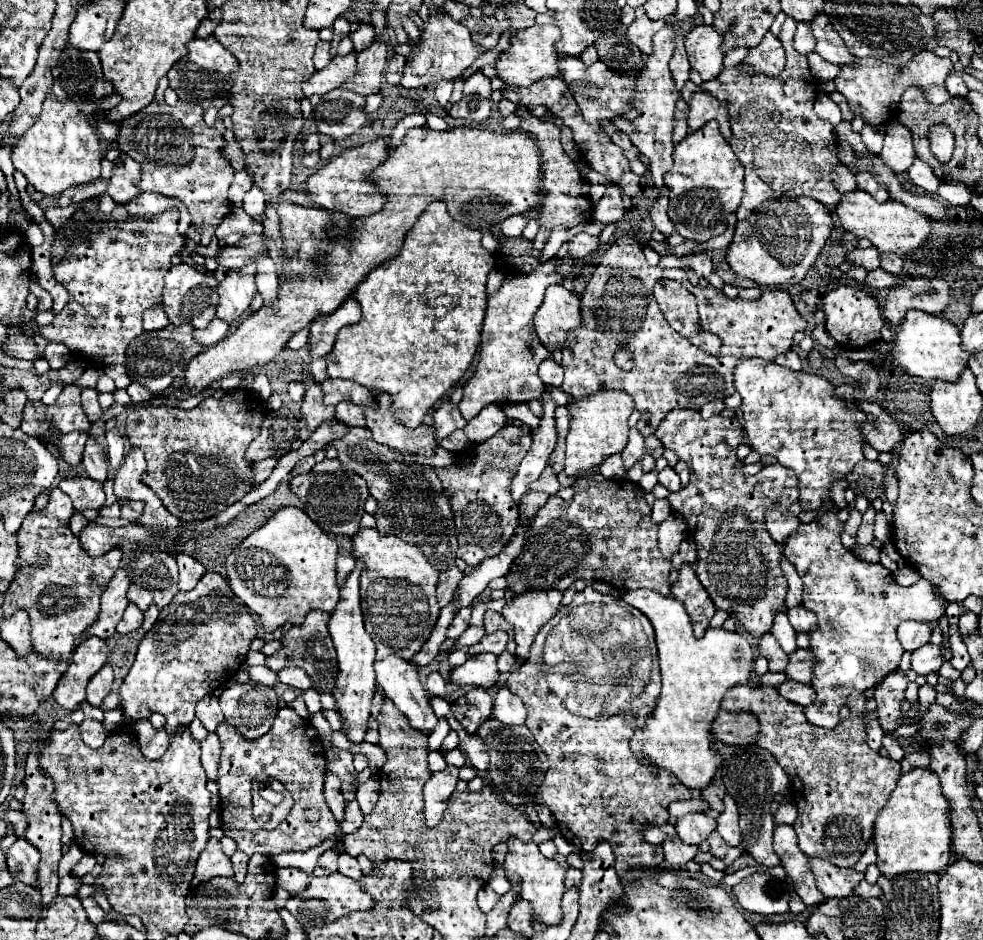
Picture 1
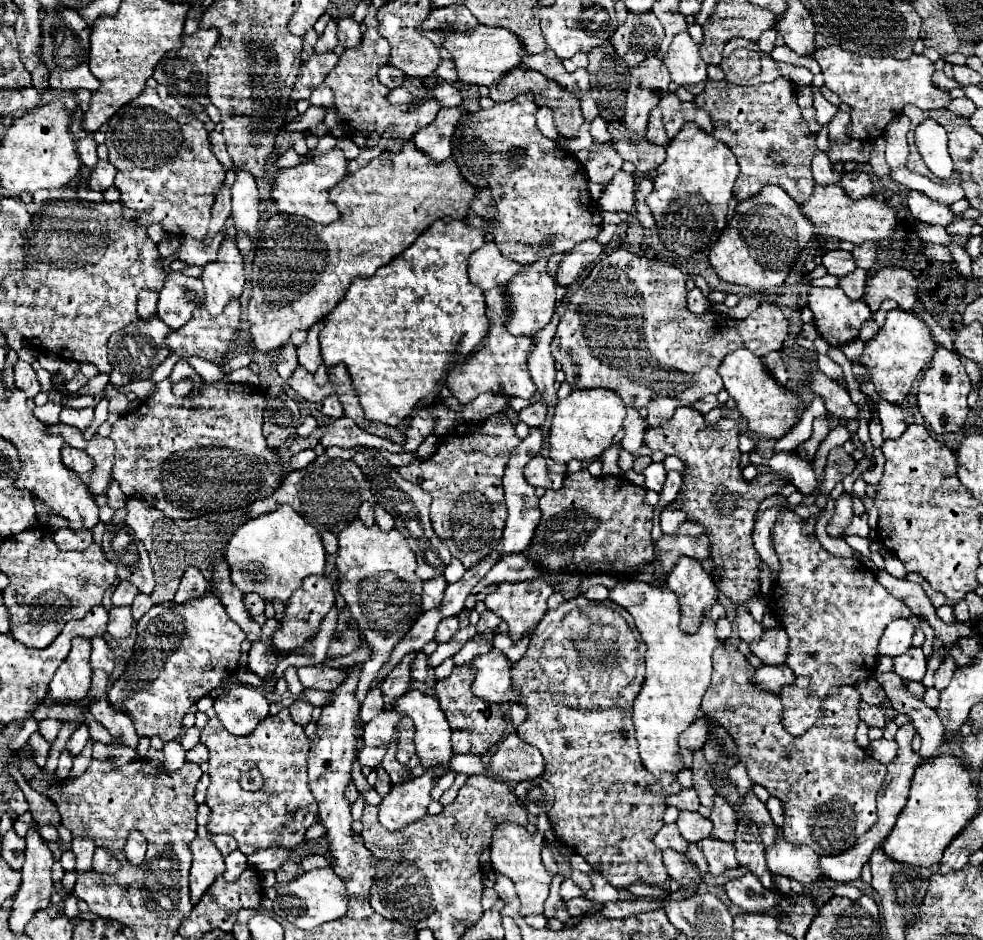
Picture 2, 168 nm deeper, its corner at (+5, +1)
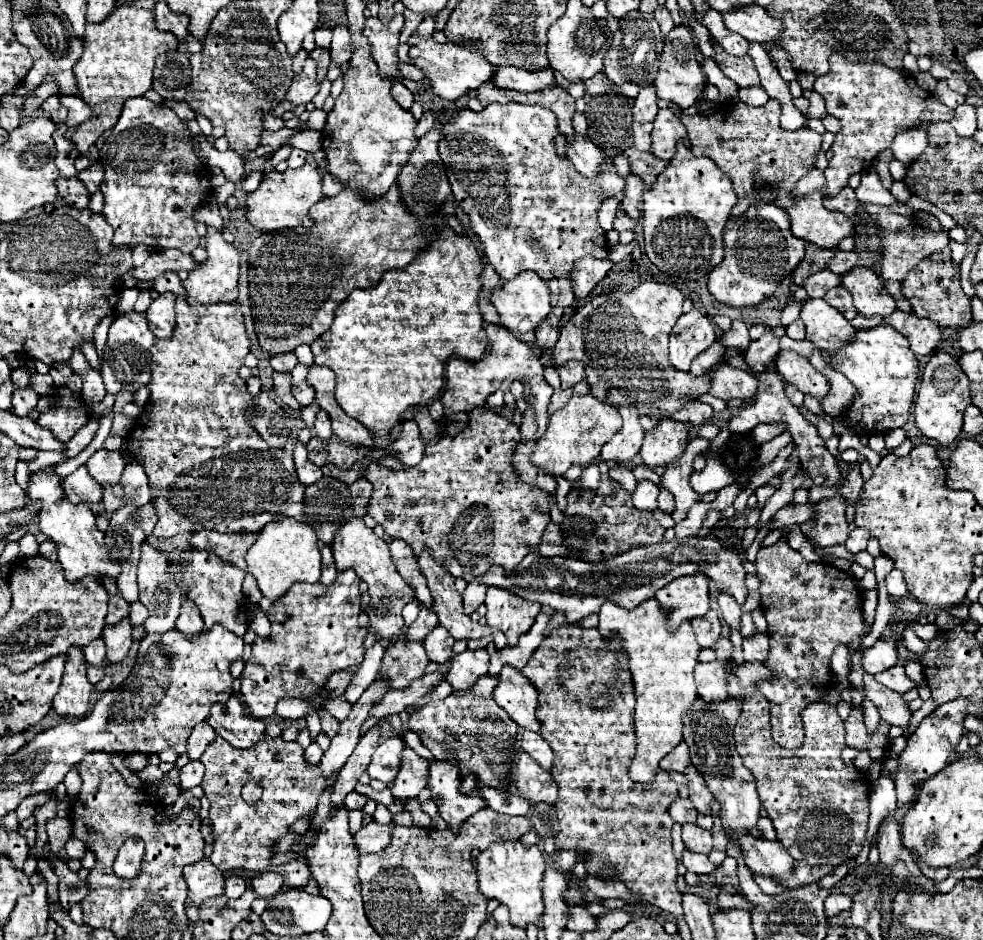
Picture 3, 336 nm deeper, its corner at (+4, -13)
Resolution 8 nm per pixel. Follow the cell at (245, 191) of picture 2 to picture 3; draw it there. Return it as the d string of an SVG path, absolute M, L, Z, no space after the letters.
M229 151L227 153L221 153L221 171L225 173L227 181L235 183L235 185L241 185L241 181L245 179L245 169L243 169L243 161L235 159L235 155L231 155Z

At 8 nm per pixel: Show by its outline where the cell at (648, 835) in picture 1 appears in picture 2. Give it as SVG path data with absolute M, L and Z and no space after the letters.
M670 823L670 825L664 825L660 831L658 831L658 835L654 837L654 845L658 847L658 849L674 849L674 851L678 851L678 853L686 853L688 851L688 841L686 839L682 839L682 835L678 833L678 827L674 825L674 823Z

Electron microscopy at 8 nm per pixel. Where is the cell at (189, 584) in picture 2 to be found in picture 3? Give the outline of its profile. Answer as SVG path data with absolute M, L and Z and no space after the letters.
M185 599L181 605L181 615L177 617L177 629L183 631L185 635L199 635L199 631L205 629L205 623L199 615L199 609L191 599Z

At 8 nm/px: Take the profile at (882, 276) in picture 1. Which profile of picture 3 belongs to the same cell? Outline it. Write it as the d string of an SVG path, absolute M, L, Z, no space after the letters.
M843 285L829 289L823 299L825 299L829 305L833 305L835 309L839 309L847 319L853 319L853 317L857 315L857 311L855 311L855 307L853 307L853 301L851 301L851 293L849 293Z

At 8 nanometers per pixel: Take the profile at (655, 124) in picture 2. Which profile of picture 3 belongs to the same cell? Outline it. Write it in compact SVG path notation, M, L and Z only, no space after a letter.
M633 121L633 139L635 139L637 149L651 151L651 129L653 129L653 123L635 123Z

